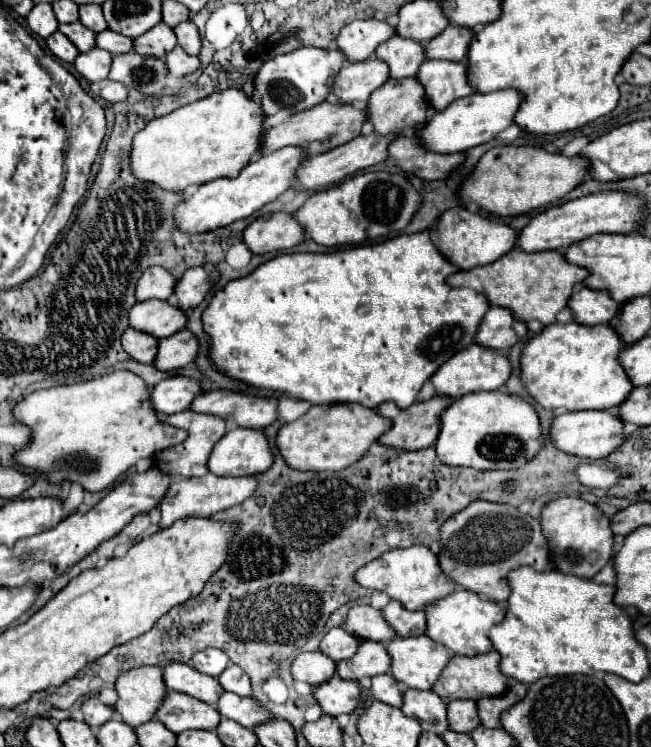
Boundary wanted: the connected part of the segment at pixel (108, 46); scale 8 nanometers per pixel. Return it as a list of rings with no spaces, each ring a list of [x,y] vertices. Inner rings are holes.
[[[104,30],[96,36],[96,46],[102,50],[108,50],[110,54],[126,54],[132,50],[132,40],[118,32]]]

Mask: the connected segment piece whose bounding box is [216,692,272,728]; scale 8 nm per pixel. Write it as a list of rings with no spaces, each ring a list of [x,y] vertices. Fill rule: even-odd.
[[[224,692],[216,704],[216,710],[220,716],[238,722],[244,728],[254,728],[256,724],[262,724],[272,718],[268,712],[260,712],[258,706],[260,702],[254,700],[252,696],[242,698],[242,696],[234,696],[232,692]]]

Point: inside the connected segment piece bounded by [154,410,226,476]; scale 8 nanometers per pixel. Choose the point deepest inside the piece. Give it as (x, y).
(205, 431)

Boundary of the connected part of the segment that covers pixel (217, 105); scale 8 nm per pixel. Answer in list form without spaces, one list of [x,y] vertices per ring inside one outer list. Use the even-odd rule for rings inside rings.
[[[226,88],[218,94],[182,106],[162,118],[154,118],[134,136],[130,166],[136,178],[154,182],[164,190],[186,190],[220,176],[238,176],[238,172],[262,154],[264,110],[258,98],[238,88]]]

